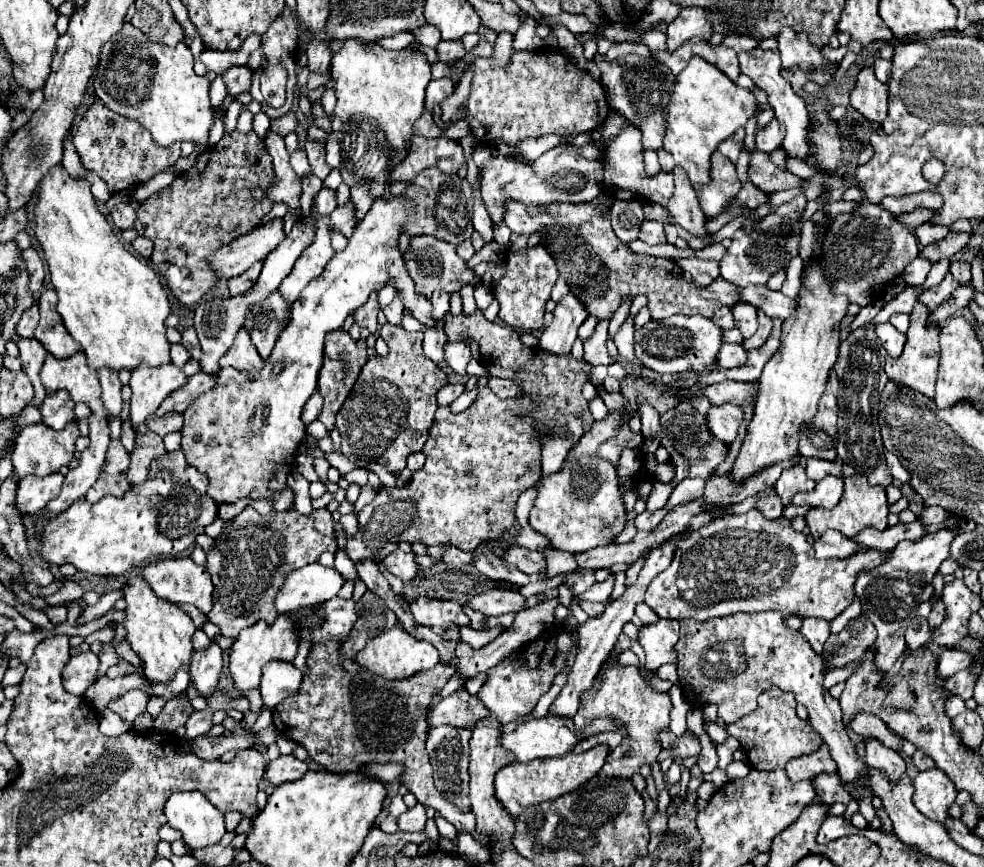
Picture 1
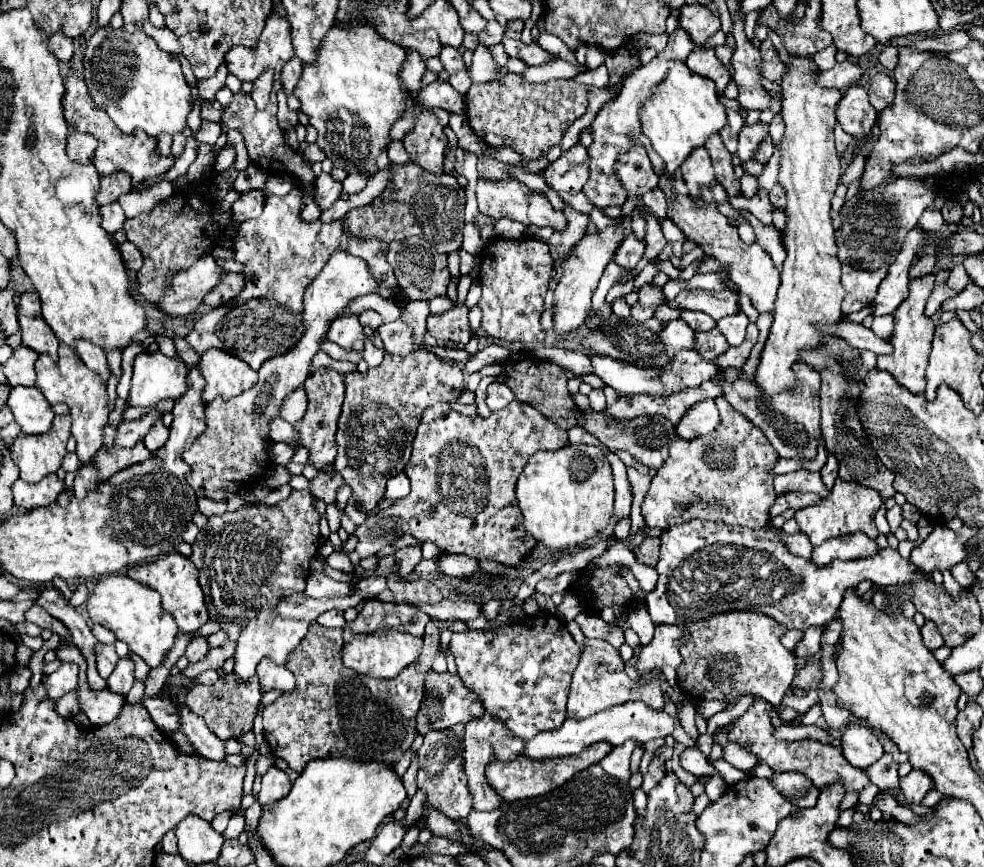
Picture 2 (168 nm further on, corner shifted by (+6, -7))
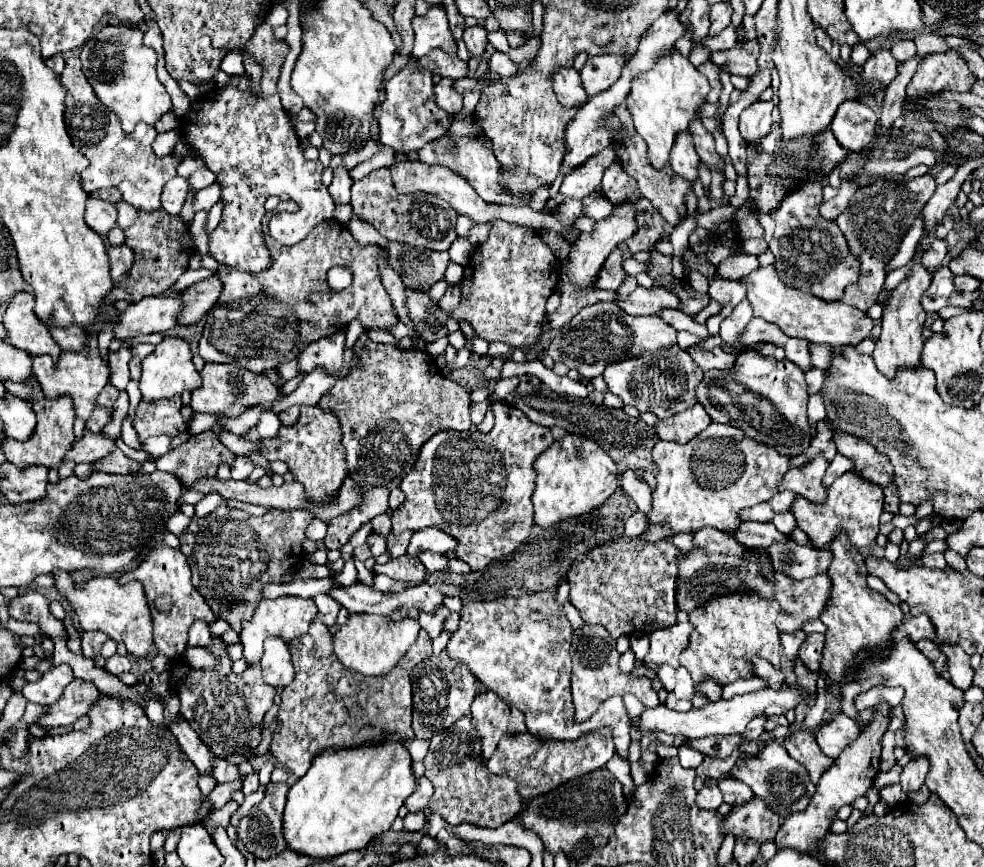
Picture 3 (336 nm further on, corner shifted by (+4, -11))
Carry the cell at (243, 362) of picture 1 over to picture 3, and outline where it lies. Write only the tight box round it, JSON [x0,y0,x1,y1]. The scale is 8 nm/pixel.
[190,362,278,418]

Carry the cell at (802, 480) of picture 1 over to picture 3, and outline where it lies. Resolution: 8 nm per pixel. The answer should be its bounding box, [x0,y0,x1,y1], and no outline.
[780,454,828,502]

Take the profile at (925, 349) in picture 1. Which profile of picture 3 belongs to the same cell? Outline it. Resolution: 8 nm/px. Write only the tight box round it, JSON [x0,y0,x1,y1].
[872,248,932,378]

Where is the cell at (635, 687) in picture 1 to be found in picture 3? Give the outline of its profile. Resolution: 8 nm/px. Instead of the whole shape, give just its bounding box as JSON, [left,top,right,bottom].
[570,624,658,722]

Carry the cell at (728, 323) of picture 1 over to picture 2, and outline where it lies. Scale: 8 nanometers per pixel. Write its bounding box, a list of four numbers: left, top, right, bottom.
[680,310,716,332]

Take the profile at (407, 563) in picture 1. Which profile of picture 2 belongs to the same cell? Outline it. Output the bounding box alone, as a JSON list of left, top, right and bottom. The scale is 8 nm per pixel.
[394,546,422,578]

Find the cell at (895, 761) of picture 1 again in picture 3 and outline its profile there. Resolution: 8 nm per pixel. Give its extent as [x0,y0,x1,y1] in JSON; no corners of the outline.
[816,714,860,758]

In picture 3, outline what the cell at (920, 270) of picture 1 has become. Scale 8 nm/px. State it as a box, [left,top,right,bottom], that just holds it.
[922,238,948,272]

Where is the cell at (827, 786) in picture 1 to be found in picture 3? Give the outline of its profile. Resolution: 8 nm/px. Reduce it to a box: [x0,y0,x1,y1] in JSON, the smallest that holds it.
[724,742,814,818]

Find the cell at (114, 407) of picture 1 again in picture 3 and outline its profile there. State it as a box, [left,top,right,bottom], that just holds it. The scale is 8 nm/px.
[48,328,88,350]

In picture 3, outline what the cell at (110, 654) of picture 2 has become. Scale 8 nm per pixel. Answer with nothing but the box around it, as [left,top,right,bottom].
[82,632,108,658]

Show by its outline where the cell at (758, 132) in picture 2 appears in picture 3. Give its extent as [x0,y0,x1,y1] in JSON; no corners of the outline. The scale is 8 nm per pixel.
[740,102,772,144]

